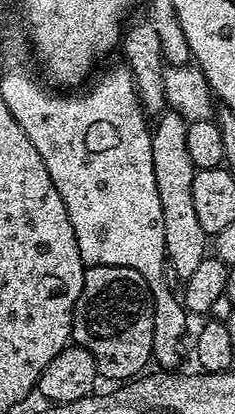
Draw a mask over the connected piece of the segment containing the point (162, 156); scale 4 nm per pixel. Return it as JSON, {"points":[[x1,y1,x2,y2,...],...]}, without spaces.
{"points":[[167,109,158,115,152,126,152,172,156,172,156,192,160,192,160,208,164,208,164,244,166,261,181,276,191,274,208,256,208,236,200,228,196,207,192,201,194,165,188,156,186,121,175,110]]}

